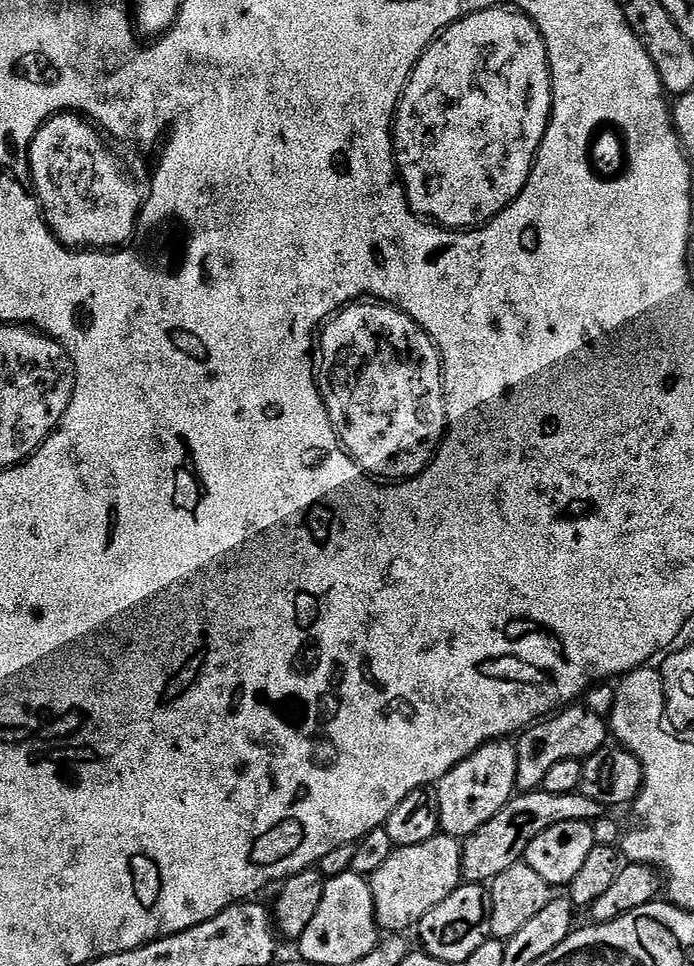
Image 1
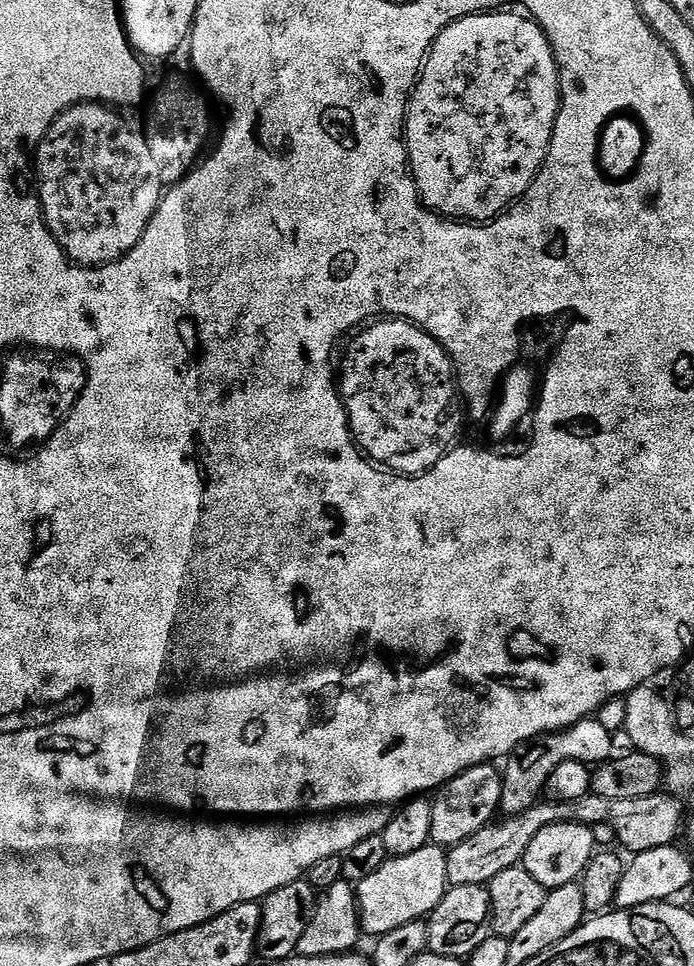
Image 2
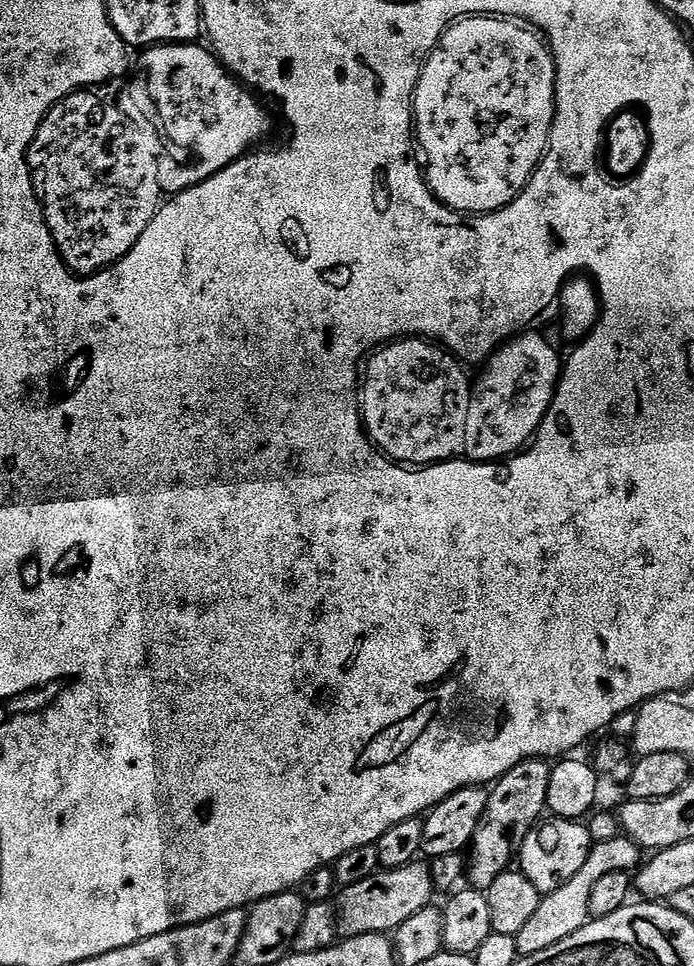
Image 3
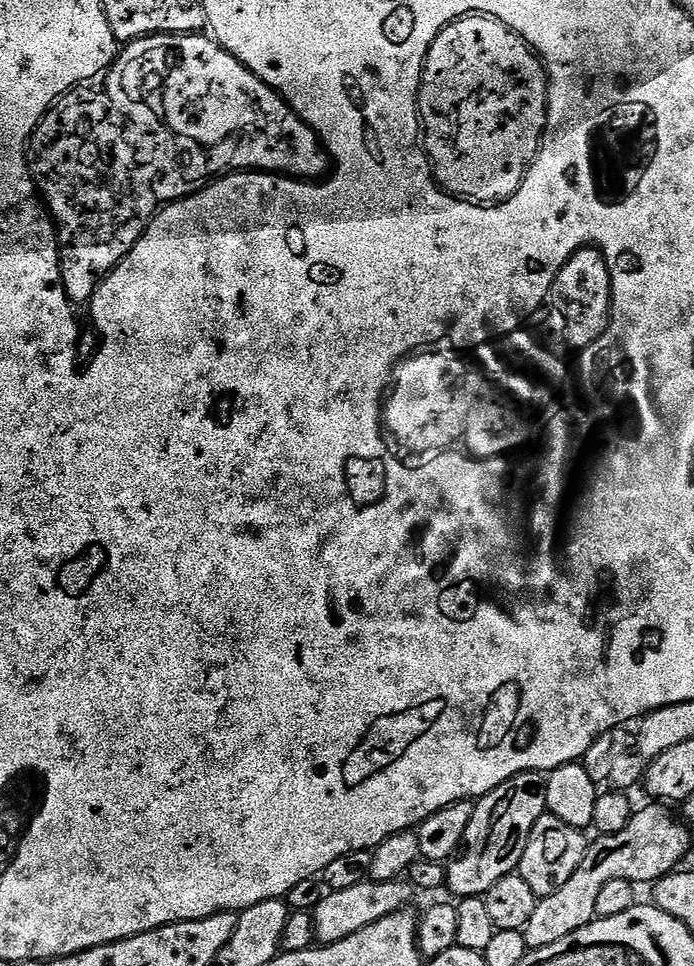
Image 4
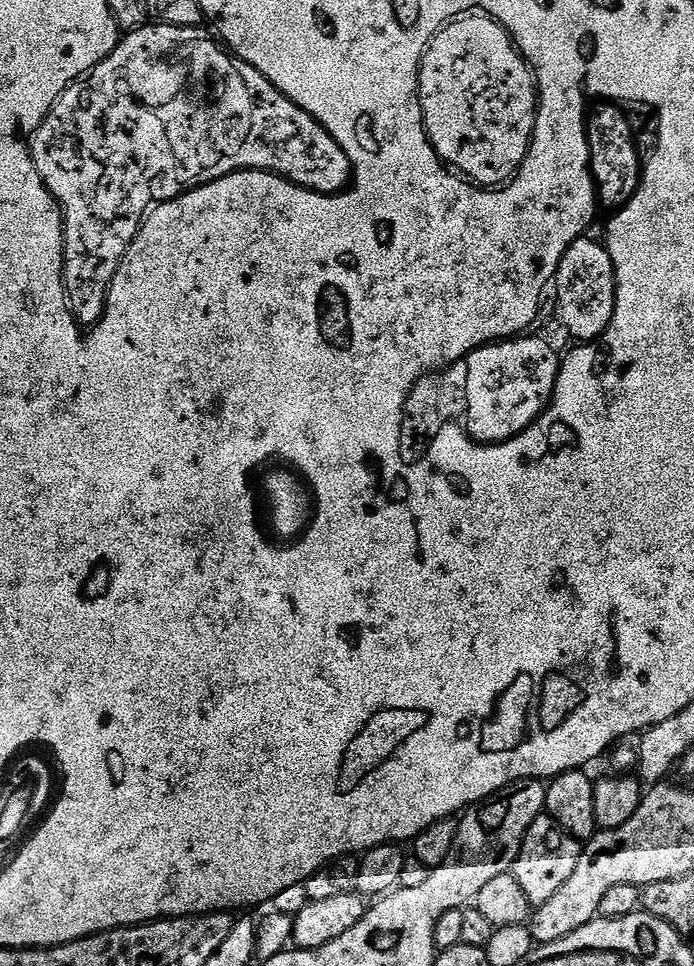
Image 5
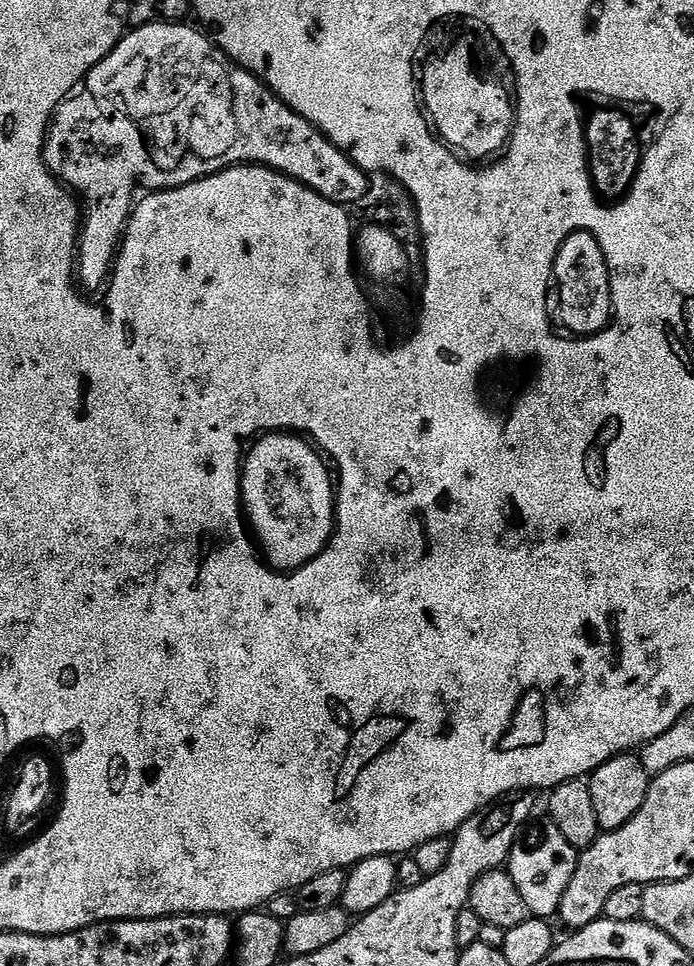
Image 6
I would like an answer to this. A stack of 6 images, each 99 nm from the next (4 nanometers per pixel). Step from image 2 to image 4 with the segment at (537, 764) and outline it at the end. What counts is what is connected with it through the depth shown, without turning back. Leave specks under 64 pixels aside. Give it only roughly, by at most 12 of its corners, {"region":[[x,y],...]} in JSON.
{"region":[[539,772],[475,801],[447,891],[483,897],[519,869],[548,810]]}

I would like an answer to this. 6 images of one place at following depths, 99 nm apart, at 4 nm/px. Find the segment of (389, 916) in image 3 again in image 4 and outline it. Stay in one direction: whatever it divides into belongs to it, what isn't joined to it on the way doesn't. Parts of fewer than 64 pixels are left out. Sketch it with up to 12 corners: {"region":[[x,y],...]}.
{"region":[[403,879],[328,892],[311,911],[321,945],[411,905]]}

